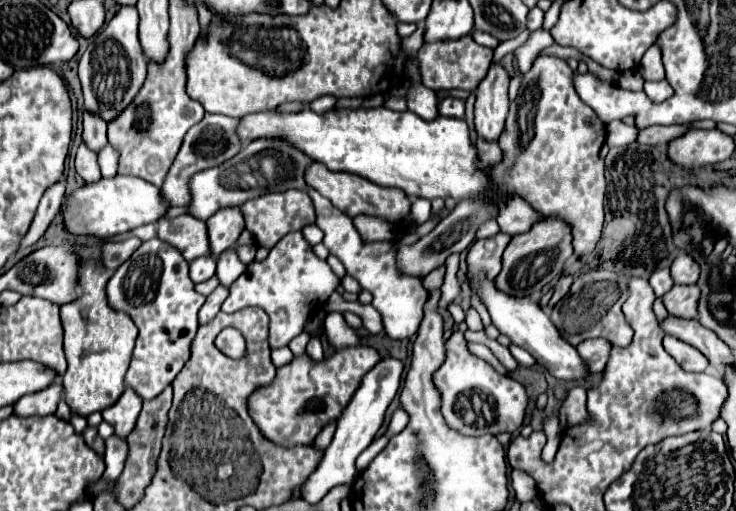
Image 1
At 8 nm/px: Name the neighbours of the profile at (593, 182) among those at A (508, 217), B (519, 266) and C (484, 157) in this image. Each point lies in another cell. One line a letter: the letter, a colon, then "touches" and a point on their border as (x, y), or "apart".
A: touches (525, 201)
B: touches (571, 229)
C: touches (500, 155)

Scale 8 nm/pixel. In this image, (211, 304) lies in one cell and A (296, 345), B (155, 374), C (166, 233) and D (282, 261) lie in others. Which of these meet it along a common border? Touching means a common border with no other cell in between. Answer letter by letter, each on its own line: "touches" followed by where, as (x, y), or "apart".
A: apart
B: touches (199, 310)
C: apart
D: touches (226, 299)

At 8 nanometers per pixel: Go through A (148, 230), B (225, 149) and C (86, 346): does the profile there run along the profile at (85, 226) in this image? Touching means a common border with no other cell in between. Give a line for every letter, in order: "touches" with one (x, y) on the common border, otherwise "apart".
A: touches (143, 224)
B: touches (163, 198)
C: apart

